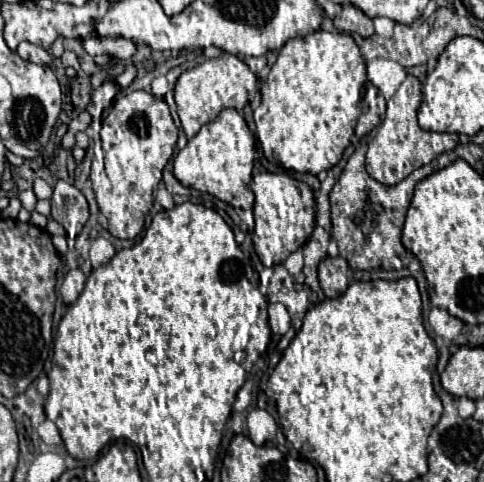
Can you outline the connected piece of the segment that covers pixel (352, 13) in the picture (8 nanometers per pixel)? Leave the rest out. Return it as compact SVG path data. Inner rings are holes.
M351 4L343 6L341 14L337 14L333 18L333 24L341 32L357 32L363 38L373 34L373 20L363 10L359 10L357 6L351 6Z

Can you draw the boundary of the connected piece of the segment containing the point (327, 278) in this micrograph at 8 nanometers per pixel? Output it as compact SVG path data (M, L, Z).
M327 256L321 260L319 284L327 298L337 298L347 290L347 286L349 286L347 272L349 272L349 264L341 256L335 256L335 258Z

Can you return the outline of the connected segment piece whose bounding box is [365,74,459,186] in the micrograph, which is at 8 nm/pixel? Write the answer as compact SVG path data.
M407 74L405 82L397 88L397 92L389 98L387 102L387 112L385 112L385 120L379 124L375 138L369 142L369 150L367 150L367 172L391 186L401 182L403 178L407 178L413 170L429 164L433 158L437 158L439 154L453 150L459 144L459 136L457 134L441 134L441 132L429 132L423 130L417 124L417 110L419 104L423 100L423 92L421 92L421 82Z

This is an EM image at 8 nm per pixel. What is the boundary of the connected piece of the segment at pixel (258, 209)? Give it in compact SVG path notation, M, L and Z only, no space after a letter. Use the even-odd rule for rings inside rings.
M255 174L251 180L255 194L255 230L253 244L255 252L265 266L285 262L285 258L299 250L313 232L315 226L315 198L307 184L291 178L289 174Z

